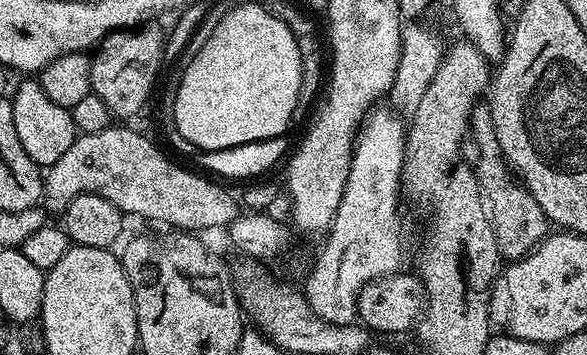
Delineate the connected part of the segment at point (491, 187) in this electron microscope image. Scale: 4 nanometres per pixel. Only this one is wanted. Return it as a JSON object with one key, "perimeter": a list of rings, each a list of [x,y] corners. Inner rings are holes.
{"perimeter":[[[479,104],[475,106],[470,114],[468,126],[472,131],[472,138],[474,134],[475,144],[478,145],[478,166],[476,162],[473,171],[478,177],[480,200],[484,204],[490,227],[496,236],[496,248],[499,255],[506,260],[525,258],[526,255],[534,253],[538,245],[551,233],[551,223],[546,221],[546,214],[540,208],[540,204],[536,204],[533,196],[528,193],[525,186],[512,173],[511,167],[503,161],[502,150],[494,139],[494,125],[492,124],[489,105]],[[499,206],[506,207],[512,218],[512,240],[508,242],[506,242],[501,224],[498,223],[500,218]]]}

